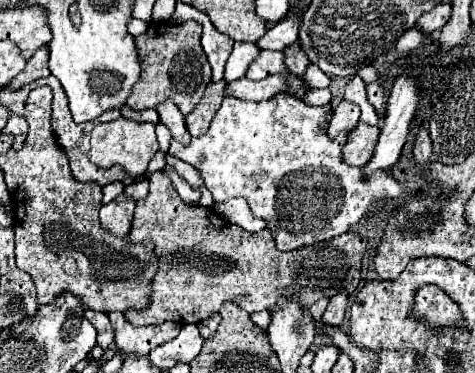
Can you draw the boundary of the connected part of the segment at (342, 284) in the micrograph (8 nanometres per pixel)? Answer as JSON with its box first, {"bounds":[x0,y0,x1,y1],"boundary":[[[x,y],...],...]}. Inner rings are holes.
{"bounds":[124,172,368,326],"boundary":[[[154,172],[148,180],[150,192],[144,200],[136,202],[128,240],[134,244],[140,242],[154,246],[158,272],[150,282],[152,294],[148,306],[124,312],[130,324],[148,326],[162,324],[166,320],[198,324],[214,316],[226,300],[242,304],[250,314],[262,310],[272,312],[278,296],[296,300],[302,308],[310,308],[324,296],[332,298],[340,290],[354,292],[358,288],[368,242],[358,238],[354,232],[340,234],[328,242],[280,252],[268,228],[250,234],[236,224],[224,222],[212,208],[182,202],[164,172]],[[302,290],[310,290],[310,296],[302,296]]]}

